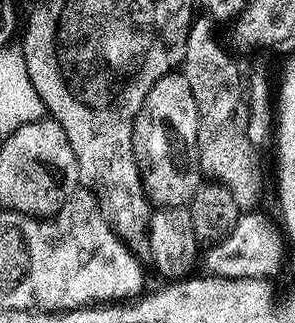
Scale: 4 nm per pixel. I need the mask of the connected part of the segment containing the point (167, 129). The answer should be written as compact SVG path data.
M171 73L160 77L156 85L144 97L144 105L140 105L140 113L136 113L136 121L132 129L132 149L136 157L138 172L142 178L142 188L146 197L155 208L184 207L190 198L198 192L200 172L197 159L196 141L196 101L192 101L192 89L188 89L188 81L181 73Z

